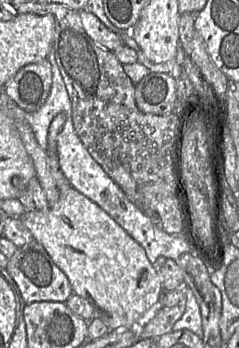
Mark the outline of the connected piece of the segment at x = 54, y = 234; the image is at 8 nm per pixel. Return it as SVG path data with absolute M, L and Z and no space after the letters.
M73 187L59 190L57 202L47 212L25 211L19 218L31 232L33 239L67 276L73 293L89 301L94 307L94 317L100 318L110 330L135 327L140 317L159 300L161 293L165 294L160 276L144 249L97 204Z

